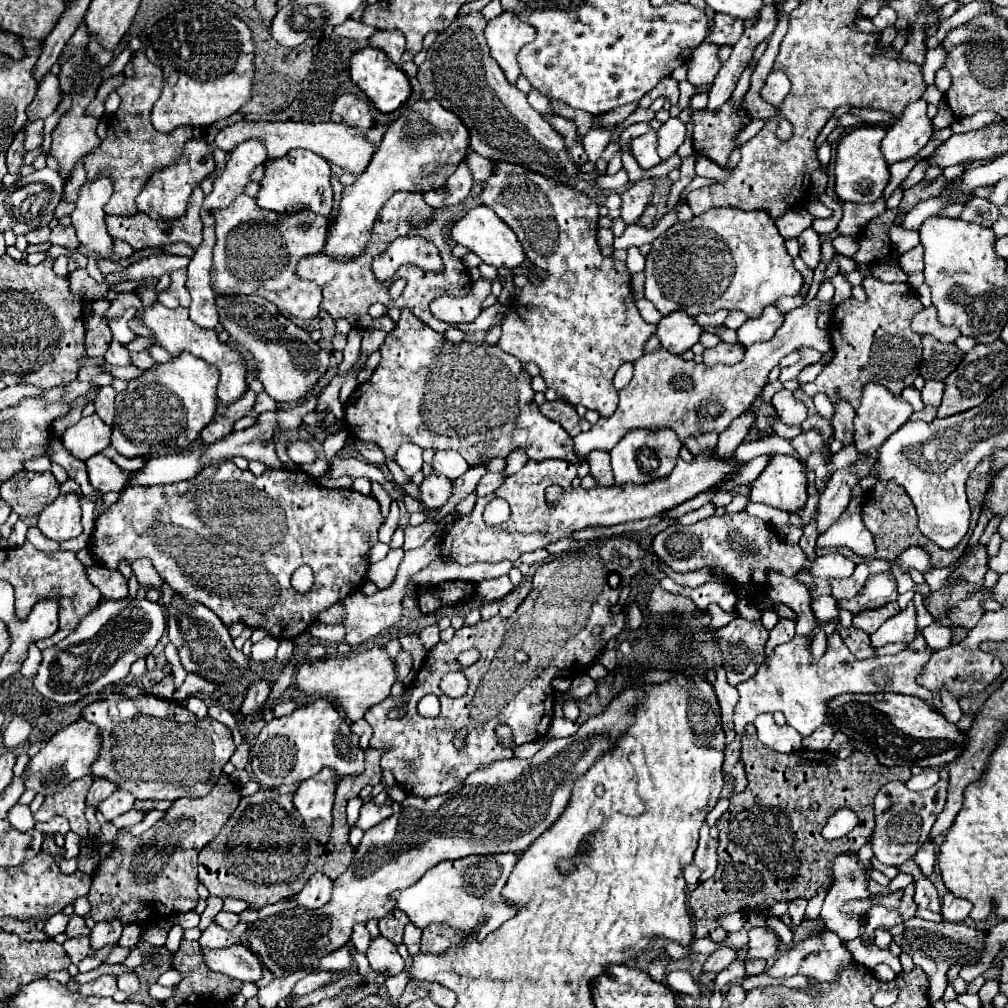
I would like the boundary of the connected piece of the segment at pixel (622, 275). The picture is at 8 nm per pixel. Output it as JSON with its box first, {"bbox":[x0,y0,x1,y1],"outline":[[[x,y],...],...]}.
{"bbox":[482,161,656,415],"outline":[[[498,161],[496,173],[484,183],[482,189],[482,203],[494,209],[494,213],[510,225],[520,239],[526,257],[548,273],[548,277],[542,279],[542,285],[536,287],[528,283],[520,295],[514,297],[516,307],[502,321],[502,337],[498,345],[522,363],[536,363],[548,389],[554,389],[564,401],[596,409],[600,415],[610,415],[618,405],[618,393],[612,385],[616,369],[624,361],[636,361],[644,355],[644,343],[652,333],[656,333],[656,325],[646,323],[634,305],[626,263],[600,253],[596,243],[598,205],[594,205],[586,193],[572,187],[536,173],[534,181],[530,181],[530,177],[532,173],[528,169]]]}

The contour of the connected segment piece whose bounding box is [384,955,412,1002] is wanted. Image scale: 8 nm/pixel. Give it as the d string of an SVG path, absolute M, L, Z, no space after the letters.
M409 955L405 960L404 970L396 976L388 976L384 985L389 991L390 998L396 1002L402 995L408 981L409 981L409 968L412 963L412 956Z

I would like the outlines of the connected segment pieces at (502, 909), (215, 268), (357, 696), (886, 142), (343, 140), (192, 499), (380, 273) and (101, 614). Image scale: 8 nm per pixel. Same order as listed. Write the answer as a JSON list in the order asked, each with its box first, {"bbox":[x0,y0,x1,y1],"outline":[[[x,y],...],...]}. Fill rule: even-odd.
[{"bbox":[392,853,520,939],"outline":[[[494,853],[442,861],[426,871],[422,881],[404,891],[394,891],[392,899],[396,901],[396,909],[402,909],[418,929],[426,929],[430,923],[440,923],[464,931],[474,939],[484,939],[518,913],[516,907],[510,907],[506,899],[502,899],[502,887],[518,859],[520,853]]]},{"bbox":[212,193,328,319],"outline":[[[246,193],[230,207],[216,211],[216,247],[212,265],[212,287],[220,295],[260,295],[272,301],[286,317],[312,319],[318,315],[322,291],[316,283],[298,279],[298,259],[316,255],[326,241],[328,217],[302,211],[294,215],[260,209],[256,199]],[[240,277],[268,277],[268,279],[240,279]]]},{"bbox":[298,647,394,723],"outline":[[[380,647],[346,657],[324,657],[304,661],[298,669],[298,689],[306,695],[332,699],[336,705],[340,705],[350,723],[362,719],[372,705],[384,701],[390,695],[390,687],[394,685],[394,681],[394,661]]]},{"bbox":[882,101,932,165],"outline":[[[926,101],[910,103],[902,117],[888,129],[886,137],[882,139],[882,155],[888,165],[898,161],[906,161],[918,155],[918,151],[930,141],[932,137],[932,121],[926,115]]]},{"bbox":[214,121,376,173],"outline":[[[238,121],[226,129],[222,129],[216,139],[214,139],[214,147],[222,149],[224,153],[232,153],[234,147],[238,147],[244,141],[250,139],[258,139],[264,143],[266,151],[268,151],[268,159],[280,159],[282,155],[286,155],[290,149],[308,149],[320,157],[324,157],[330,165],[338,165],[344,171],[350,173],[362,173],[366,169],[366,165],[370,163],[372,153],[376,151],[376,145],[366,141],[366,135],[360,129],[354,129],[346,123],[292,123],[292,121],[284,121],[284,123],[270,123],[270,121]]]},{"bbox":[88,461,384,641],"outline":[[[222,461],[222,463],[212,463],[210,467],[202,469],[190,481],[182,481],[182,483],[174,483],[174,485],[158,485],[158,487],[126,487],[120,493],[118,503],[106,507],[98,515],[88,551],[90,551],[92,559],[96,563],[104,565],[106,569],[118,569],[118,565],[122,561],[132,565],[136,559],[148,557],[152,561],[154,569],[160,573],[162,581],[166,581],[172,587],[174,593],[182,595],[186,599],[186,603],[202,603],[202,605],[210,607],[228,627],[232,623],[240,621],[240,623],[244,623],[246,627],[252,627],[252,629],[262,627],[272,637],[282,641],[282,639],[294,639],[294,637],[302,635],[318,619],[318,613],[326,611],[332,603],[346,599],[346,595],[352,595],[354,591],[358,591],[364,585],[364,581],[368,577],[368,567],[370,567],[368,551],[374,543],[378,543],[378,527],[382,523],[384,523],[384,517],[380,515],[380,505],[372,495],[362,495],[354,489],[324,489],[324,487],[318,487],[316,481],[310,475],[306,475],[304,471],[290,473],[286,469],[268,469],[264,475],[256,477],[250,471],[240,471],[232,461]],[[300,565],[310,565],[312,571],[314,571],[314,585],[308,593],[298,593],[290,585],[290,577]]]},{"bbox":[372,237,442,281],"outline":[[[398,237],[378,259],[374,259],[372,269],[378,281],[388,281],[404,263],[414,263],[426,271],[442,269],[438,249],[424,237]]]},{"bbox":[34,597,166,703],"outline":[[[132,597],[100,601],[92,613],[82,617],[72,635],[42,651],[42,663],[34,677],[34,687],[56,703],[74,703],[88,693],[98,693],[106,685],[124,679],[130,673],[130,665],[156,647],[164,629],[166,621],[158,603]]]}]

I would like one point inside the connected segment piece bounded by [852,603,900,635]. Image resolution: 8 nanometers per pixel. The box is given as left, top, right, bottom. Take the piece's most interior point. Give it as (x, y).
(869, 621)

